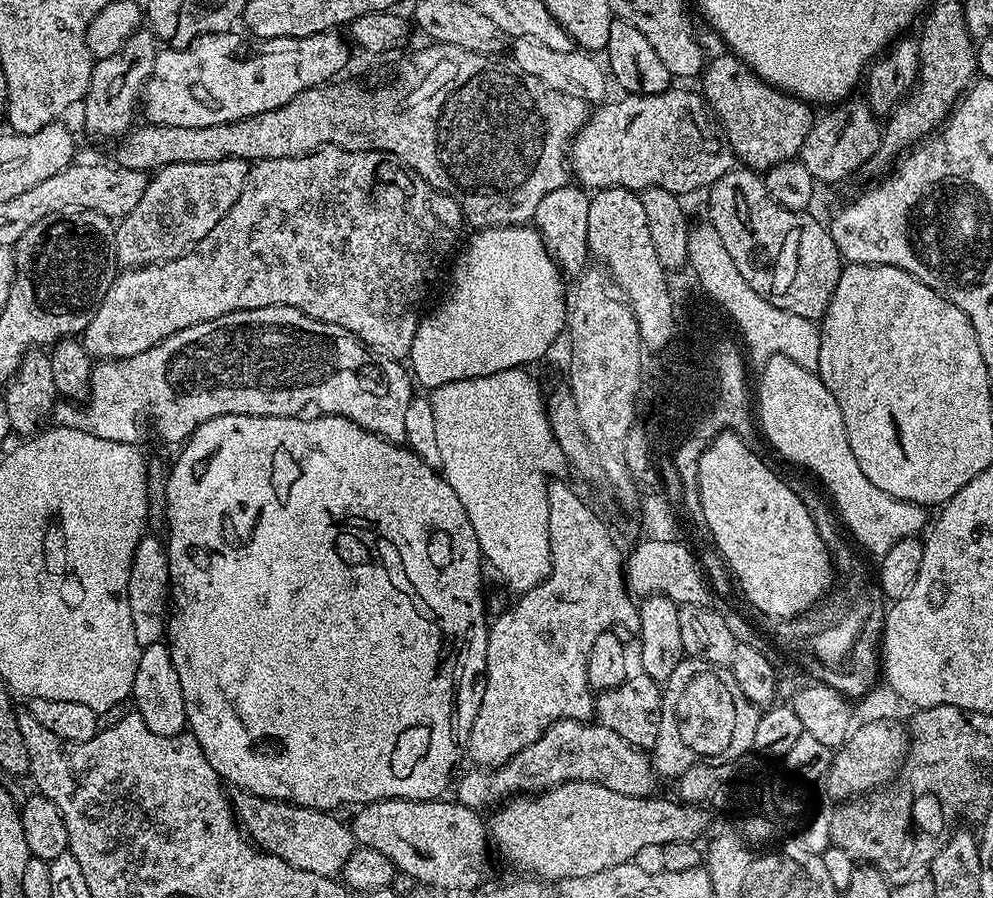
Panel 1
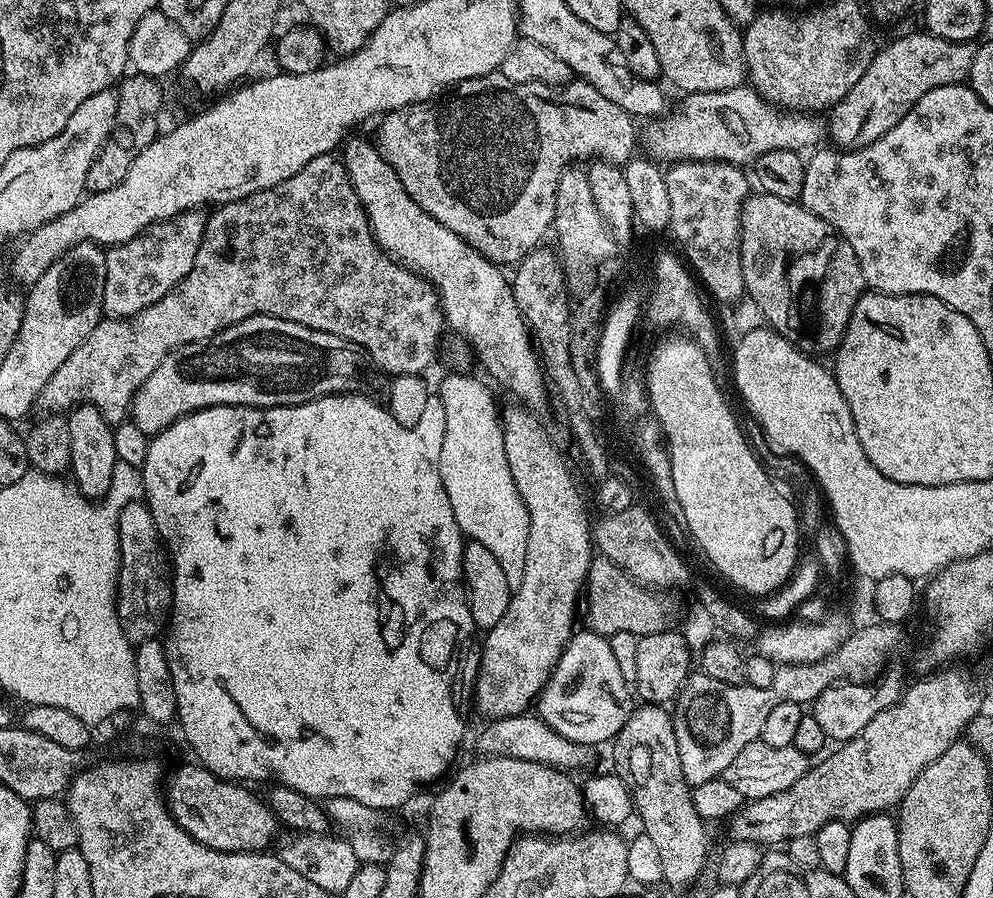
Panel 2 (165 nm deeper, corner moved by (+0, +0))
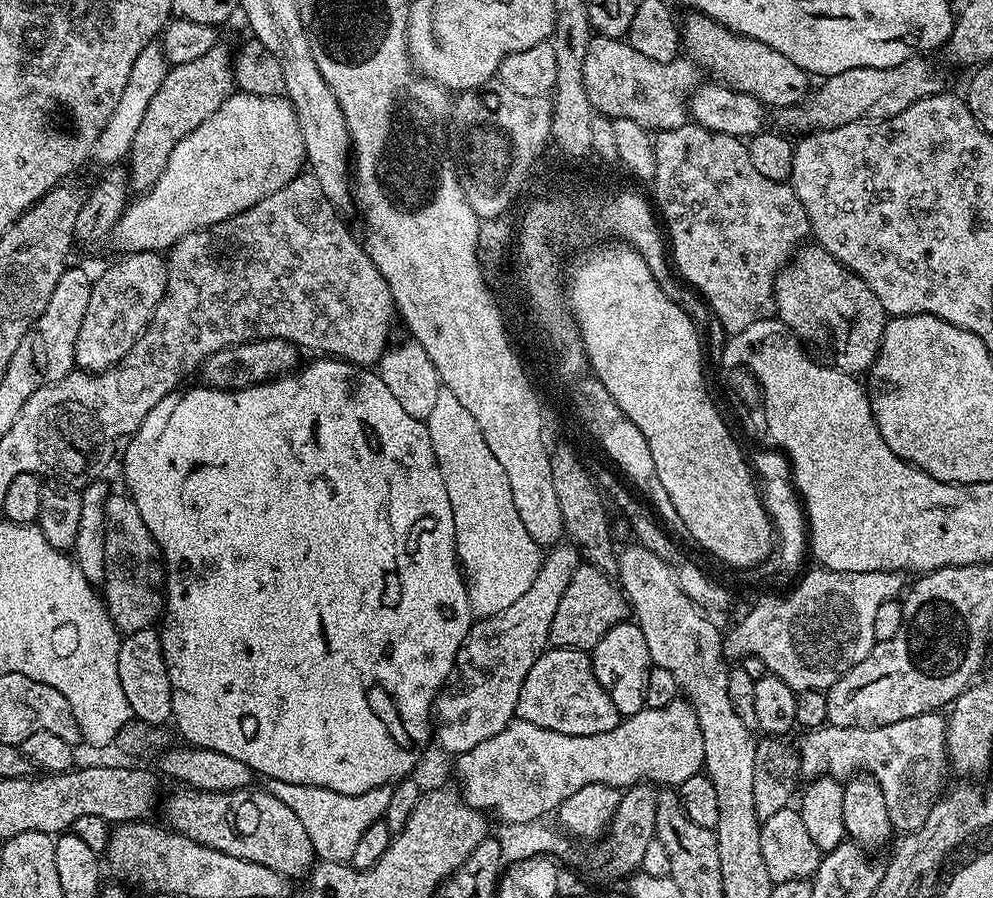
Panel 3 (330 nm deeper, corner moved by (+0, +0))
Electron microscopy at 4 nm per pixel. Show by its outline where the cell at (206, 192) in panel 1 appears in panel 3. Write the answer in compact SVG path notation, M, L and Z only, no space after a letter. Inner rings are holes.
M129 252L120 259L124 260L95 277L90 290L90 303L78 329L78 342L74 342L75 367L81 372L95 374L120 364L146 330L158 302L164 297L168 265L161 253Z

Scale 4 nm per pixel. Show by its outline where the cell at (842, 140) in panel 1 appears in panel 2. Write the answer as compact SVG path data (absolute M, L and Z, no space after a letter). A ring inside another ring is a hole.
M927 30L919 31L912 32L909 36L900 36L893 44L888 44L885 48L883 45L873 56L870 66L866 66L866 74L862 74L862 78L858 78L858 82L854 82L854 86L848 91L846 98L842 98L831 109L832 117L827 117L826 132L830 140L832 136L831 143L835 147L847 150L866 146L870 142L882 138L882 134L886 134L886 130L894 130L894 126L898 126L898 122L902 122L902 118L906 118L906 114L910 114L910 110L918 102L918 98L930 94L930 90L934 90L938 86L962 84L967 81L977 45L972 42L955 44L953 40L943 40L941 36L934 36Z

